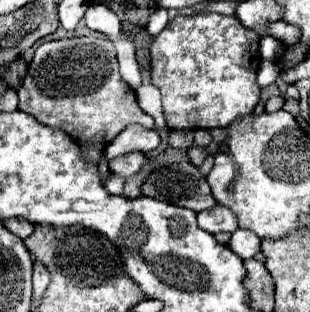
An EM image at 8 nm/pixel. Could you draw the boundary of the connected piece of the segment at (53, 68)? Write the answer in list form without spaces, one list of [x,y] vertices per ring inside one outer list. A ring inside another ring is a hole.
[[[85,36],[39,44],[17,96],[19,110],[45,126],[67,132],[81,144],[89,144],[81,150],[93,164],[97,164],[99,154],[125,126],[139,122],[145,128],[153,128],[153,118],[137,106],[135,92],[121,80],[115,46],[107,38]]]

